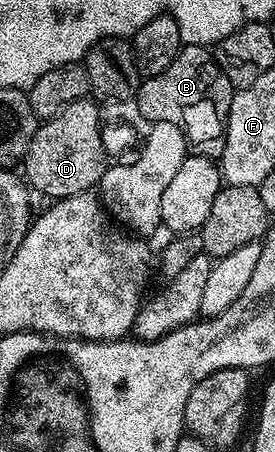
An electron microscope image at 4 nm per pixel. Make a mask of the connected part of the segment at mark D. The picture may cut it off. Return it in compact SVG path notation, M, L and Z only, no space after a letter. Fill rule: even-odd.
M84 98L65 106L61 114L40 123L21 161L22 175L36 193L39 191L57 201L73 194L91 192L98 185L109 166L109 157L102 145L104 125L100 123L99 107L94 99Z

